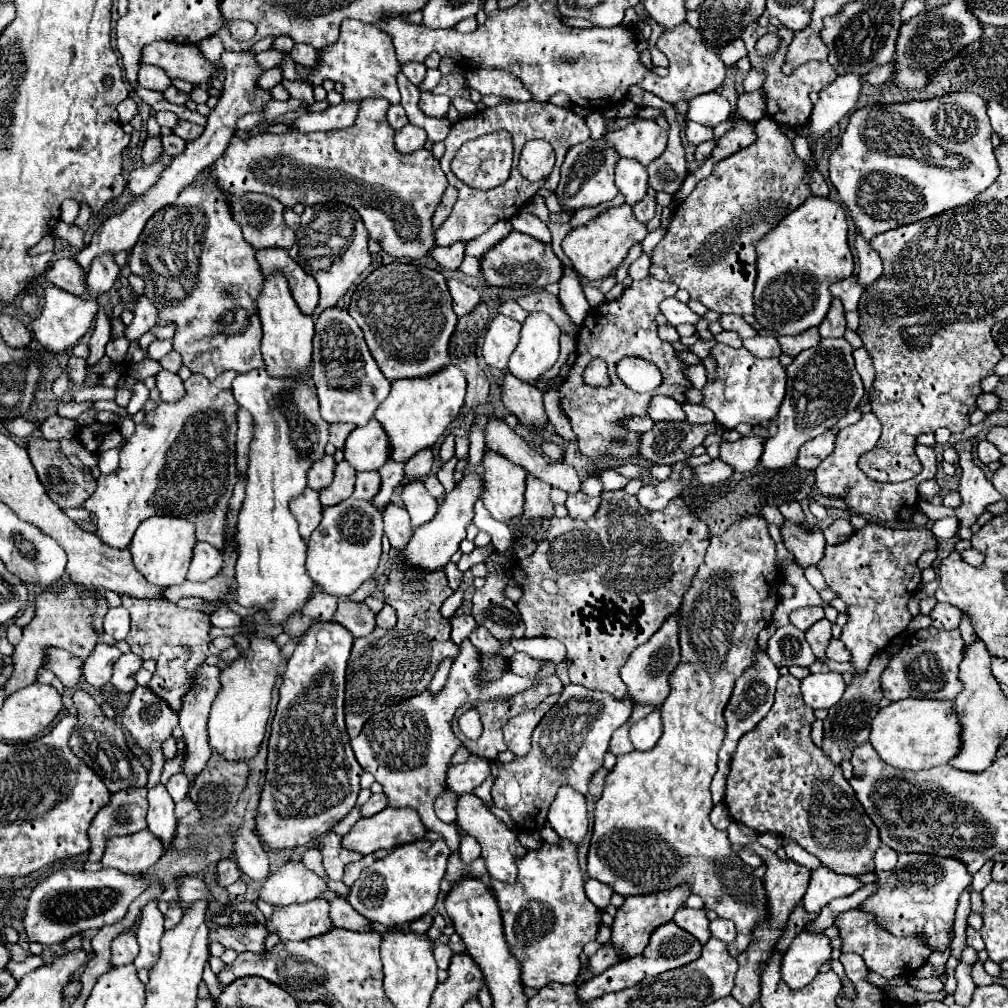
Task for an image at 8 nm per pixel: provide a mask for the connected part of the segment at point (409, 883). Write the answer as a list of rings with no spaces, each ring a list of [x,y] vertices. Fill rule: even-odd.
[[[414,841],[398,845],[384,859],[372,863],[360,873],[350,889],[348,903],[370,921],[378,921],[386,927],[406,925],[434,909],[440,881],[446,875],[446,861],[448,847],[444,841]]]

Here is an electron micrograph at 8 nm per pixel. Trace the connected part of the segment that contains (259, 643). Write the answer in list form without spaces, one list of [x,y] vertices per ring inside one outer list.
[[[256,637],[250,641],[250,649],[244,651],[242,659],[222,669],[222,689],[216,703],[212,703],[208,719],[208,743],[222,759],[248,761],[258,753],[270,717],[272,687],[280,665],[280,647],[270,639]]]

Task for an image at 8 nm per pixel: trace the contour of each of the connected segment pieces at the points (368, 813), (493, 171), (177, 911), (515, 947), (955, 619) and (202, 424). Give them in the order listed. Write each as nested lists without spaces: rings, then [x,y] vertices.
[[[372,795],[362,807],[360,807],[360,813],[362,813],[362,817],[372,817],[372,815],[376,815],[376,813],[380,813],[382,809],[386,807],[386,795]]]
[[[504,129],[464,143],[464,147],[456,153],[452,161],[454,175],[474,189],[492,189],[496,185],[502,185],[510,175],[510,167],[512,167],[512,135]]]
[[[172,905],[172,907],[168,909],[168,913],[164,915],[164,917],[166,917],[166,925],[164,925],[164,927],[166,927],[166,931],[168,931],[168,929],[172,929],[172,927],[176,927],[176,925],[180,923],[182,915],[184,915],[184,911],[182,911],[180,907]]]
[[[560,839],[558,845],[542,843],[540,849],[526,849],[526,855],[516,861],[518,877],[514,885],[494,877],[488,881],[502,913],[510,951],[522,965],[526,987],[544,989],[548,983],[574,983],[580,973],[582,947],[598,935],[602,915],[584,895],[584,877],[576,855],[578,845],[568,839]]]
[[[936,603],[936,607],[930,611],[932,625],[936,629],[956,629],[962,617],[962,611],[948,603]]]
[[[192,375],[190,379],[184,381],[184,389],[186,389],[186,395],[174,403],[166,403],[166,401],[160,401],[156,405],[156,409],[148,411],[146,413],[146,419],[142,423],[136,425],[136,431],[134,435],[126,441],[126,445],[122,447],[120,451],[120,467],[110,473],[108,477],[98,477],[98,487],[96,491],[92,493],[92,497],[86,501],[88,503],[88,511],[94,511],[96,515],[96,537],[108,545],[108,547],[128,547],[130,541],[132,541],[132,535],[134,531],[138,529],[138,525],[152,517],[152,515],[170,515],[170,517],[182,517],[182,519],[188,519],[192,523],[196,523],[196,537],[198,541],[206,541],[206,543],[212,543],[216,549],[222,549],[224,547],[224,523],[226,523],[226,507],[228,507],[228,499],[232,497],[232,491],[234,491],[234,485],[238,481],[236,477],[236,413],[238,413],[238,403],[232,395],[232,381],[234,381],[236,375],[220,375],[220,379],[206,379],[202,375]]]

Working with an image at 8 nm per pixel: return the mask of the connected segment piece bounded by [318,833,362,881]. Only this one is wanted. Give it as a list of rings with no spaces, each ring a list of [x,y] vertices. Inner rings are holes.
[[[326,833],[322,837],[322,841],[318,843],[318,849],[322,853],[322,865],[324,865],[326,873],[328,873],[328,877],[334,879],[334,881],[342,879],[344,867],[348,863],[354,863],[354,861],[358,861],[362,857],[356,851],[344,849],[342,847],[342,837],[334,835],[334,833]]]

